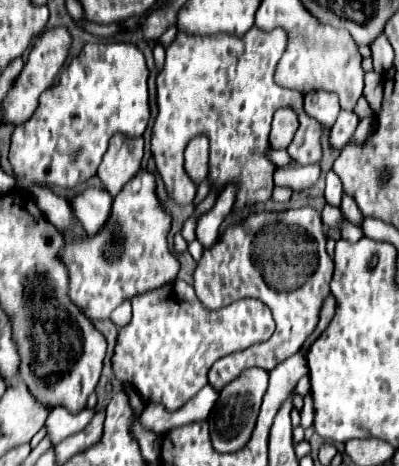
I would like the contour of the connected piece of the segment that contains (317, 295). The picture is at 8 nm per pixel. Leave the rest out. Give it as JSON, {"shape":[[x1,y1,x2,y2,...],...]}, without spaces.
{"shape":[[311,207,281,213,255,211,243,223,229,225,217,243,205,249,195,269,195,293,207,309,221,309,245,297,261,299,271,309,277,327,269,341,253,345,245,353,219,359,209,371,209,385,221,391,241,371,249,367,273,371,273,367,297,353,317,325,321,301,329,295,331,277,333,259,325,251,325,231,319,211]]}

